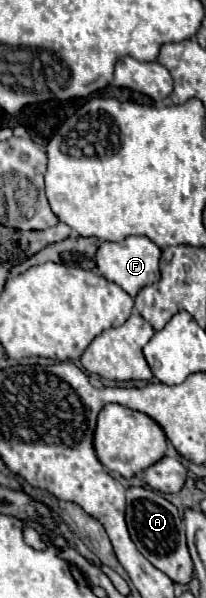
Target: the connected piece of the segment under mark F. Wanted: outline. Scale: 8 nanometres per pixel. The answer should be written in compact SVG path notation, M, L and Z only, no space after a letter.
M127 237L121 243L101 243L95 255L97 271L107 279L117 283L131 297L139 293L139 289L155 283L159 279L159 257L161 249L147 237Z

